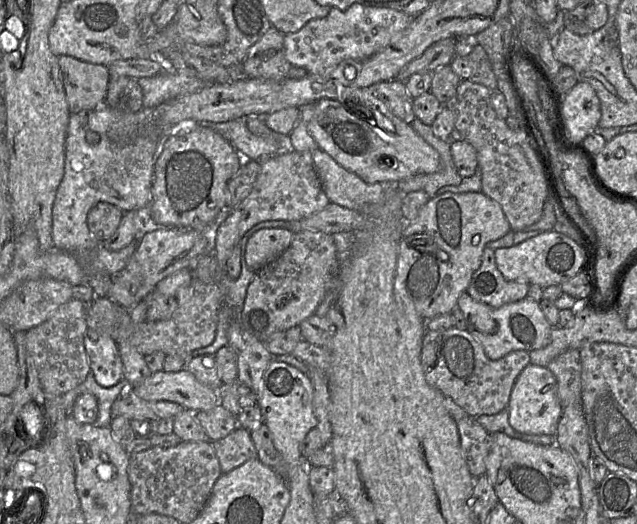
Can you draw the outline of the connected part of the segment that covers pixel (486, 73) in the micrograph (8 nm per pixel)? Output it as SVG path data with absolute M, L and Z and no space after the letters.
M475 44L465 57L455 56L449 64L453 72L462 80L468 80L497 90L497 79L486 51Z

